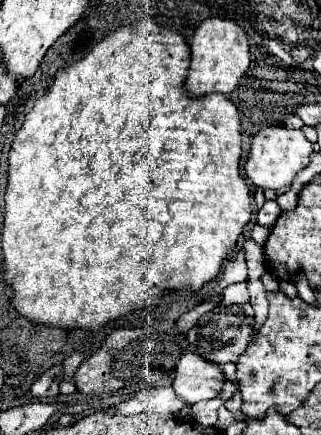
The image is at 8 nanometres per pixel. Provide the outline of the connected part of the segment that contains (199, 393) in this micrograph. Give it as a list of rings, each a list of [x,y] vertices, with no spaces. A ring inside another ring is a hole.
[[[183,354],[177,362],[173,390],[179,398],[195,404],[199,400],[211,400],[221,394],[225,374],[217,364],[203,360],[199,354]]]

